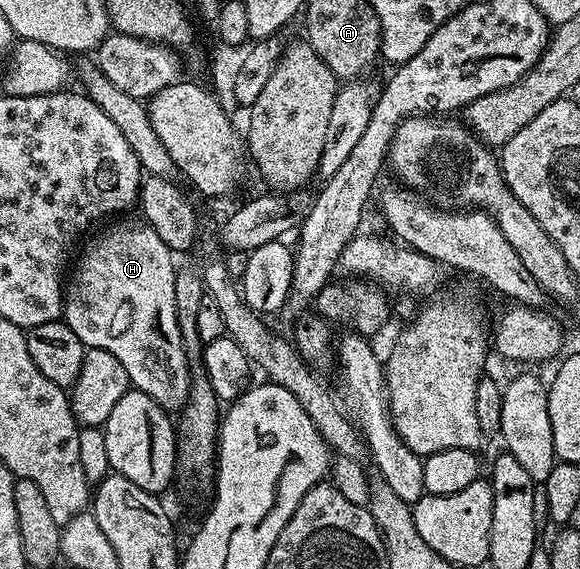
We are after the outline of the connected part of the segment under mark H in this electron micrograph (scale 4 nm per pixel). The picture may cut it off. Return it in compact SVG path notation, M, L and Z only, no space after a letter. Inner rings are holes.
M126 216L122 218L122 226L117 221L108 226L85 248L76 266L64 296L63 319L83 347L104 348L115 356L128 373L133 389L152 397L168 412L179 411L190 395L192 366L184 352L176 316L175 272L178 266L175 255L166 254L168 246L143 219Z

